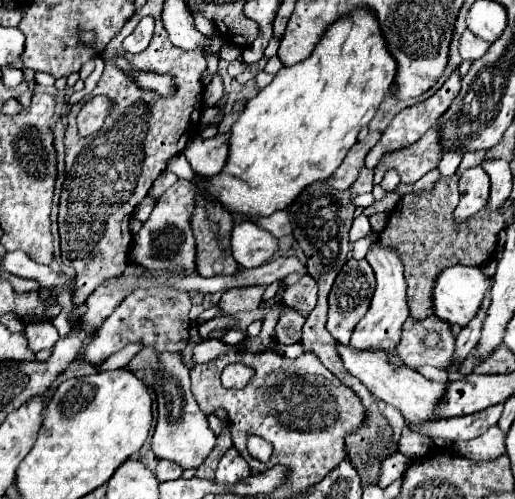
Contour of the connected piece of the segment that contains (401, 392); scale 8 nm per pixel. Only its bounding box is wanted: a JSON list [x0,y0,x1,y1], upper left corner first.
[336,346,448,426]

